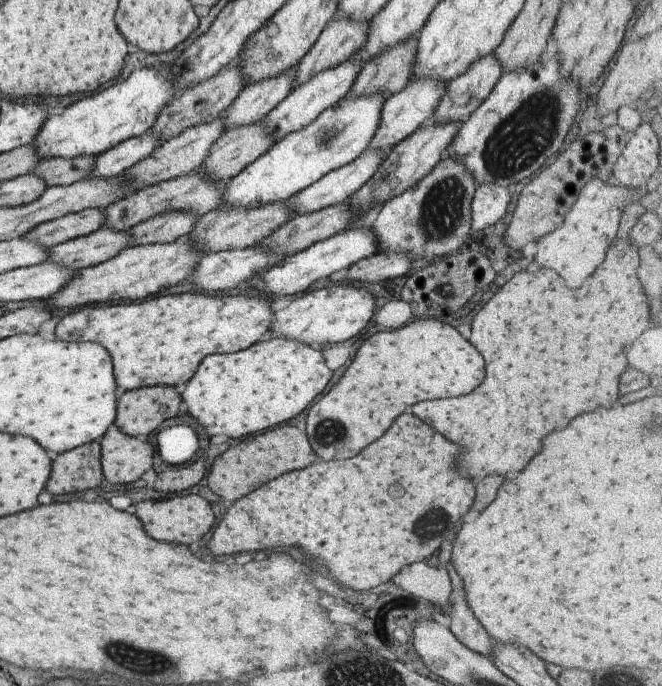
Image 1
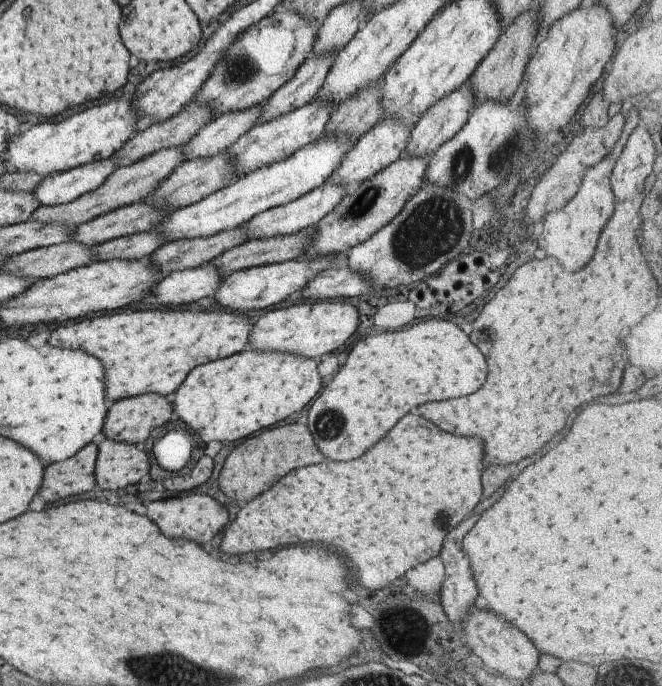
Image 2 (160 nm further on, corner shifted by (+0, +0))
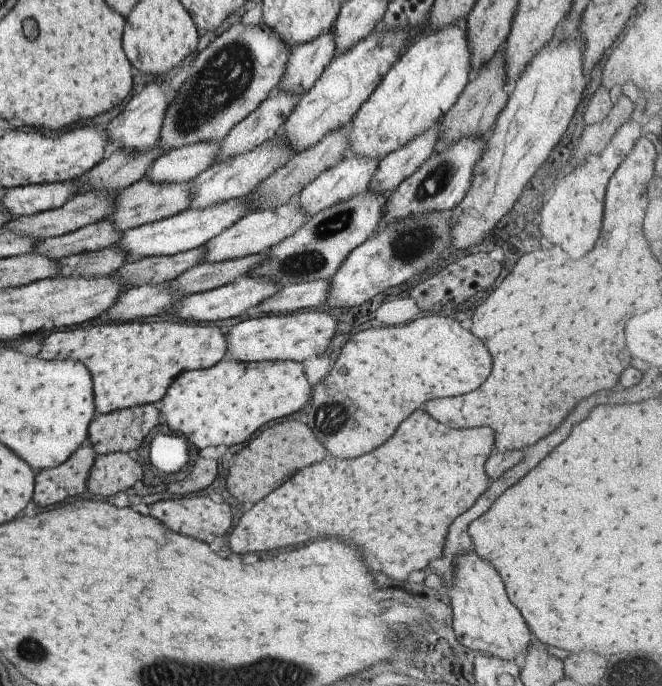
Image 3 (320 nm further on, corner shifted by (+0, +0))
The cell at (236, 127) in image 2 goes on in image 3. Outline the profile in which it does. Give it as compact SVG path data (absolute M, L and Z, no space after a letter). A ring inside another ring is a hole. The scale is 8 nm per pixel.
M195 143L155 157L141 180L150 183L187 183L214 162L217 143Z

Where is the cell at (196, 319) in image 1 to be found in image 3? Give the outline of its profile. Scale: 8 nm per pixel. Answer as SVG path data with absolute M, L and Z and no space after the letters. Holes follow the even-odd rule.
M171 320L77 326L53 332L40 344L37 358L77 361L89 371L93 404L99 414L157 402L177 375L217 364L225 358L227 348L225 329Z

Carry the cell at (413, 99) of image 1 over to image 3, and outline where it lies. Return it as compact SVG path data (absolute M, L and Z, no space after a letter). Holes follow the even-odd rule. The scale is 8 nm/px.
M345 157L341 159L335 166L318 174L300 190L296 196L298 205L307 215L314 215L338 202L346 201L353 195L364 193L378 164L379 159L366 159L365 157Z

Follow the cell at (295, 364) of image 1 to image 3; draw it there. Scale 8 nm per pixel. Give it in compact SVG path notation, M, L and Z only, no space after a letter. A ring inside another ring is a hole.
M223 358L209 368L195 369L177 375L160 398L159 420L165 423L169 430L183 434L197 450L205 446L213 448L219 444L228 447L249 440L249 436L255 434L261 426L297 412L309 400L309 394L311 394L311 388L304 377L301 363L295 361L248 363Z

